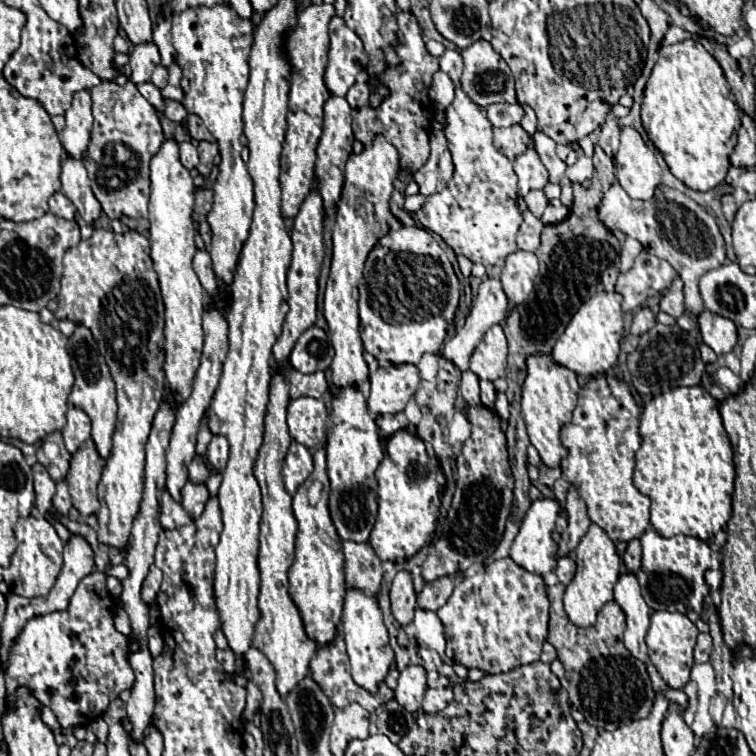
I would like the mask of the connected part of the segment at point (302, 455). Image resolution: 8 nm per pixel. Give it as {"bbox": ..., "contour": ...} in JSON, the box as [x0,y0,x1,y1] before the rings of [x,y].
{"bbox":[283,442,313,496],"contour":[[[293,442],[289,446],[285,464],[283,464],[283,482],[287,492],[293,496],[297,488],[311,476],[313,472],[313,458],[309,448],[305,448],[299,442]]]}

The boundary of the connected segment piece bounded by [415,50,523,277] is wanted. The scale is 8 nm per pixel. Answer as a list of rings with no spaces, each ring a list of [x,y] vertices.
[[[445,50],[439,62],[441,70],[447,72],[455,84],[455,100],[445,110],[447,126],[443,128],[453,154],[455,174],[447,184],[447,190],[427,196],[415,216],[423,228],[437,232],[455,250],[455,254],[463,254],[471,262],[481,262],[489,276],[499,277],[507,254],[517,250],[515,234],[523,222],[521,210],[517,208],[517,174],[511,160],[493,144],[487,110],[471,102],[471,98],[461,90],[461,54],[457,50]]]

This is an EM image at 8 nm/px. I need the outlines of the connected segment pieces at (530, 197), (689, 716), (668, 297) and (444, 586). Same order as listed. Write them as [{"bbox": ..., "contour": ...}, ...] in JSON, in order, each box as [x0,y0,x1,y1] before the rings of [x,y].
[{"bbox":[525,190,547,216],"contour":[[[531,190],[527,196],[525,196],[525,204],[527,208],[533,212],[533,216],[541,216],[545,206],[547,206],[547,198],[543,194],[543,190]]]},{"bbox":[683,680,698,724],"contour":[[[689,680],[687,682],[686,688],[683,688],[683,691],[688,696],[688,706],[687,706],[687,712],[685,712],[685,722],[687,724],[691,724],[693,722],[697,705],[698,705],[698,699],[697,699],[697,689],[695,682],[693,680]]]},{"bbox":[661,278,685,316],"contour":[[[675,278],[673,286],[663,294],[661,298],[661,310],[671,314],[671,316],[681,316],[685,312],[685,304],[683,304],[683,282],[681,278]]]},{"bbox":[417,576,453,612],"contour":[[[447,576],[437,578],[435,582],[427,582],[423,586],[421,594],[417,596],[417,604],[423,610],[433,610],[435,612],[435,610],[439,610],[447,602],[447,598],[451,596],[451,592],[453,592],[451,578],[447,578]]]}]

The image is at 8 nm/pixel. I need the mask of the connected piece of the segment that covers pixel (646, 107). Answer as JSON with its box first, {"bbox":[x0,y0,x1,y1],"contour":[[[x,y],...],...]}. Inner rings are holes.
{"bbox":[641,38,741,192],"contour":[[[687,38],[677,44],[659,48],[659,60],[653,66],[653,72],[645,86],[641,120],[651,142],[661,152],[675,178],[679,178],[683,184],[691,186],[693,190],[701,190],[701,192],[721,184],[729,170],[729,154],[732,153],[737,141],[737,138],[733,138],[733,134],[741,124],[739,114],[741,110],[737,108],[735,96],[727,86],[719,62],[703,48],[703,44],[699,44],[693,38]]]}

